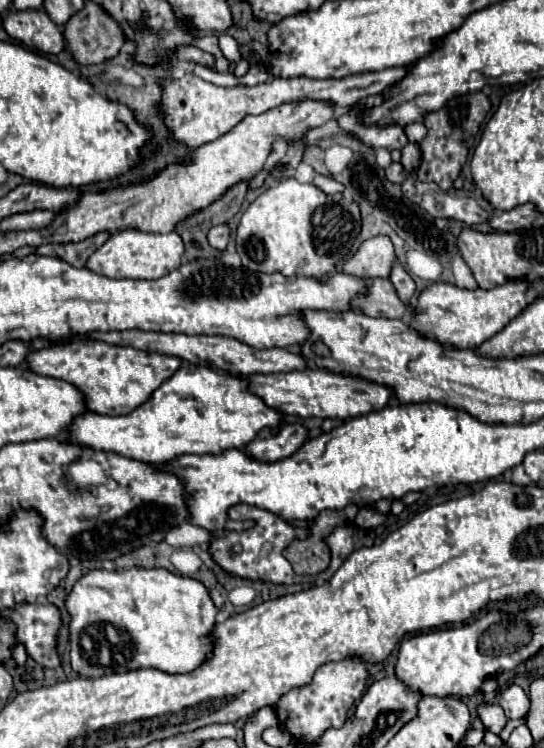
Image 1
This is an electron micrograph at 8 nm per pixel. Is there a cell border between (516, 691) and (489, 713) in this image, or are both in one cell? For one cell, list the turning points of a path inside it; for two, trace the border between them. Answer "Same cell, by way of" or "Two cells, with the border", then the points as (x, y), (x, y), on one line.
Two cells, with the border (496, 701), (501, 705), (501, 708), (505, 711), (506, 717), (508, 719)

